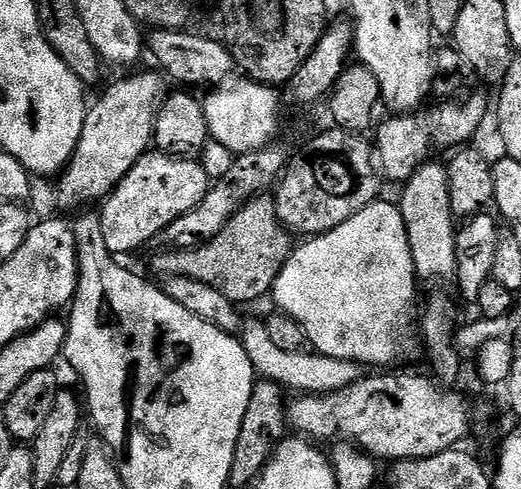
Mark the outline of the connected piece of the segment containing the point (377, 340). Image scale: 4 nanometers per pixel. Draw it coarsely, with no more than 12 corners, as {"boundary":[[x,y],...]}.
{"boundary":[[398,204],[304,240],[275,280],[310,348],[391,364],[417,325]]}

